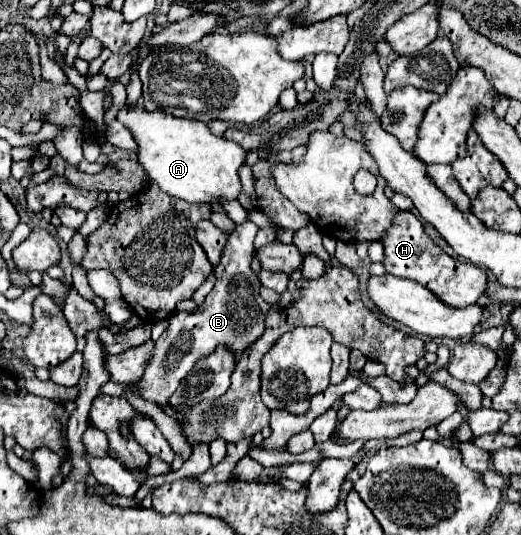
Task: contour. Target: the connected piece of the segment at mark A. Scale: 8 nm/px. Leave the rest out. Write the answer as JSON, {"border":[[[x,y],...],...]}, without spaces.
{"border":[[[124,106],[118,120],[132,132],[138,144],[138,162],[144,172],[166,194],[188,202],[218,204],[220,200],[238,198],[238,168],[244,164],[246,152],[236,142],[214,136],[206,122],[176,118],[162,110],[148,112],[142,106]]]}

